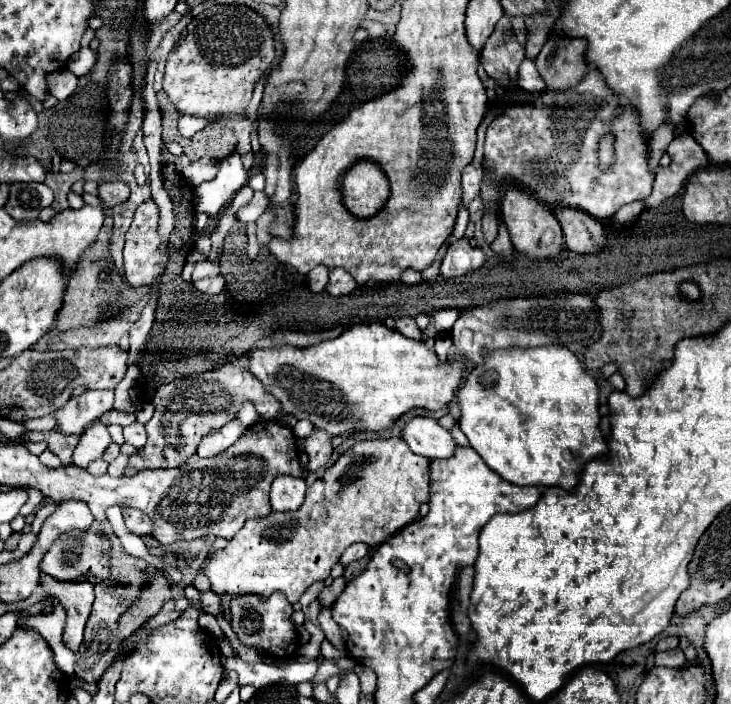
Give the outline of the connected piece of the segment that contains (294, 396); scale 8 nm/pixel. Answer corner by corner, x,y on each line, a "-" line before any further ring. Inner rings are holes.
354,324
338,338
324,340
314,346
296,348
284,344
268,350
254,350
240,358
246,360
246,370
266,386
266,392
276,396
276,400
282,404
282,418
308,418
316,428
324,428
332,436
348,430
384,430
410,408
438,410
448,406
460,386
464,372
464,362
442,364
438,356
422,342
408,340
384,324

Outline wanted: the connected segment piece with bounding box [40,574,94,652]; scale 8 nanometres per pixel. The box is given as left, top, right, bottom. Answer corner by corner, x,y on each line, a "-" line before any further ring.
42,574
40,582
46,586
46,596
56,598
64,604
68,618
64,628
64,646
72,652
80,650
86,620
90,616
90,606
94,602
94,586
88,580
80,582
58,582
52,576

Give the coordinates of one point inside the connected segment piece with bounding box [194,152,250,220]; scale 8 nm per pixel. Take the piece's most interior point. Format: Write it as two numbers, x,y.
210,196

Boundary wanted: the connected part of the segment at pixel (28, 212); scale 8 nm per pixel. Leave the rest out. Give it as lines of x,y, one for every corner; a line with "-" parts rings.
14,182
10,184
10,194
4,210
14,220
34,220
40,210
52,204
52,190
38,182

